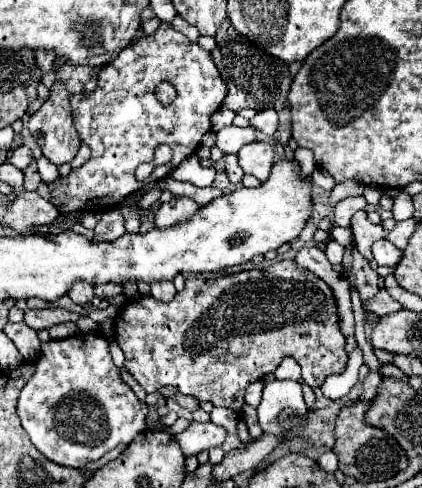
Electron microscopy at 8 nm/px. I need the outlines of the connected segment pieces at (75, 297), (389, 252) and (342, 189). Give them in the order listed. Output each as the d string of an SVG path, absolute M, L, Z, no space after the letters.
M74 282L72 290L68 290L68 296L72 298L72 302L82 306L94 298L94 290L92 286L88 286L88 282Z
M376 240L374 244L372 244L372 256L374 256L374 260L382 266L382 264L386 264L386 266L394 266L394 264L398 264L400 262L400 258L402 258L402 250L398 250L392 242L388 242L388 240Z
M348 180L348 182L336 184L336 188L332 190L332 200L344 200L348 196L362 196L362 190L364 190L364 186L360 182Z

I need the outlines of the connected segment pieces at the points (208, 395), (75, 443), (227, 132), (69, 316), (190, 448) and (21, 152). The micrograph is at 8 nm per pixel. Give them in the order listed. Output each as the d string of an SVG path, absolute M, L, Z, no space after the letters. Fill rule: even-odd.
M282 260L282 262L270 264L266 268L244 270L244 272L236 272L236 274L228 274L228 276L218 276L214 280L198 280L198 278L186 280L184 290L176 292L176 296L170 302L162 302L162 300L156 300L152 296L140 296L136 300L130 300L116 314L116 320L114 320L114 338L116 338L116 344L122 348L122 352L126 356L124 368L140 382L140 386L146 392L156 392L158 388L172 386L172 388L176 388L182 394L194 396L198 400L208 400L214 406L224 406L224 408L230 408L234 412L240 412L240 408L244 406L244 390L246 390L246 386L252 380L258 380L258 378L262 378L266 374L272 374L280 366L280 362L284 360L284 356L292 356L300 364L300 368L302 368L302 380L310 388L320 388L328 376L342 374L346 370L346 362L348 362L348 354L344 350L346 338L342 336L342 332L338 328L338 312L336 312L336 300L332 298L332 290L326 286L324 280L320 280L312 272L304 270L294 260Z
M98 332L76 334L64 340L50 340L42 344L36 370L18 396L18 416L32 444L48 460L68 468L84 468L88 462L102 458L118 444L130 444L134 436L146 430L146 414L146 402L138 400L138 396L122 382L120 372L110 356L110 344Z
M226 126L216 132L216 146L224 154L238 154L238 150L254 140L254 128L238 128L238 126Z
M42 308L42 310L24 312L24 322L32 330L44 330L44 328L50 328L50 326L62 324L62 322L76 322L78 318L80 318L80 314L68 312L64 308Z
M192 422L182 434L176 436L184 456L194 456L202 450L210 450L216 446L222 446L226 438L226 430L222 426L216 426L214 422Z
M18 146L14 152L12 152L12 156L10 156L10 164L14 164L16 168L20 168L20 170L24 170L30 162L32 162L34 158L32 158L32 152L30 152L30 148L28 146Z

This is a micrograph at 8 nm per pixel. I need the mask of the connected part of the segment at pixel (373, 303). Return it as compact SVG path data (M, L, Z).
M384 288L374 296L374 298L370 298L366 304L366 310L368 312L372 312L372 314L378 314L378 316L386 316L386 314L390 314L390 312L396 312L396 310L400 310L402 306L400 306L400 302L396 302Z

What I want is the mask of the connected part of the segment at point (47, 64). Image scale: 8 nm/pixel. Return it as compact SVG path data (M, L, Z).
M38 50L38 52L36 52L36 60L38 60L38 64L40 64L42 72L48 72L48 70L52 68L54 58L56 58L54 50Z

